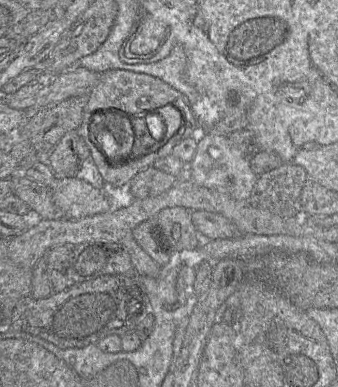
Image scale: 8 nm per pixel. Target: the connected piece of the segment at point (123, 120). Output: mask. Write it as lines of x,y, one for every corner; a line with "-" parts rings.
112,112
99,113
92,118
92,134
97,140
97,149
111,163
130,162
132,158
128,156
132,152
134,141
139,128
145,129
145,118
139,115
126,117

